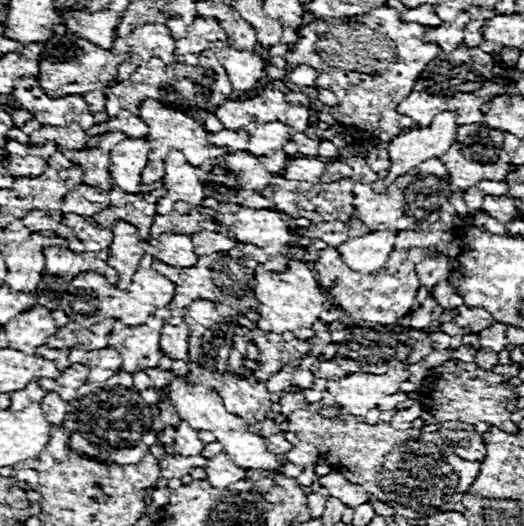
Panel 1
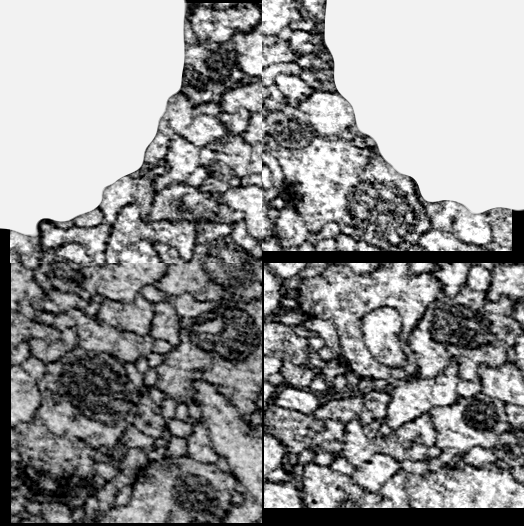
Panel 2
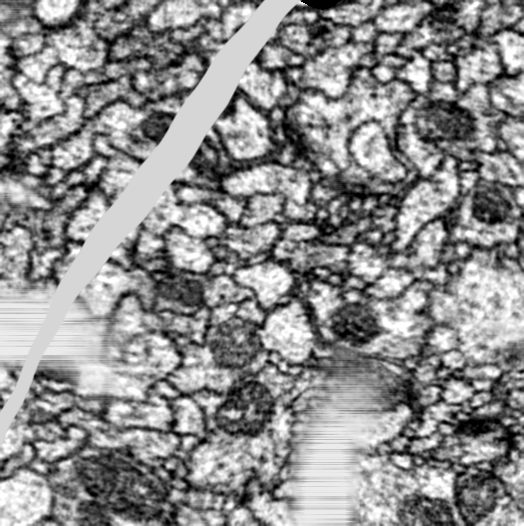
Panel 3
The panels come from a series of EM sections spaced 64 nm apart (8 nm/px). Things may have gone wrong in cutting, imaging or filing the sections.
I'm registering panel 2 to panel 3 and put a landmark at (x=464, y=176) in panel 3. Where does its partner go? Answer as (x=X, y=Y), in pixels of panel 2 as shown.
(x=464, y=387)

